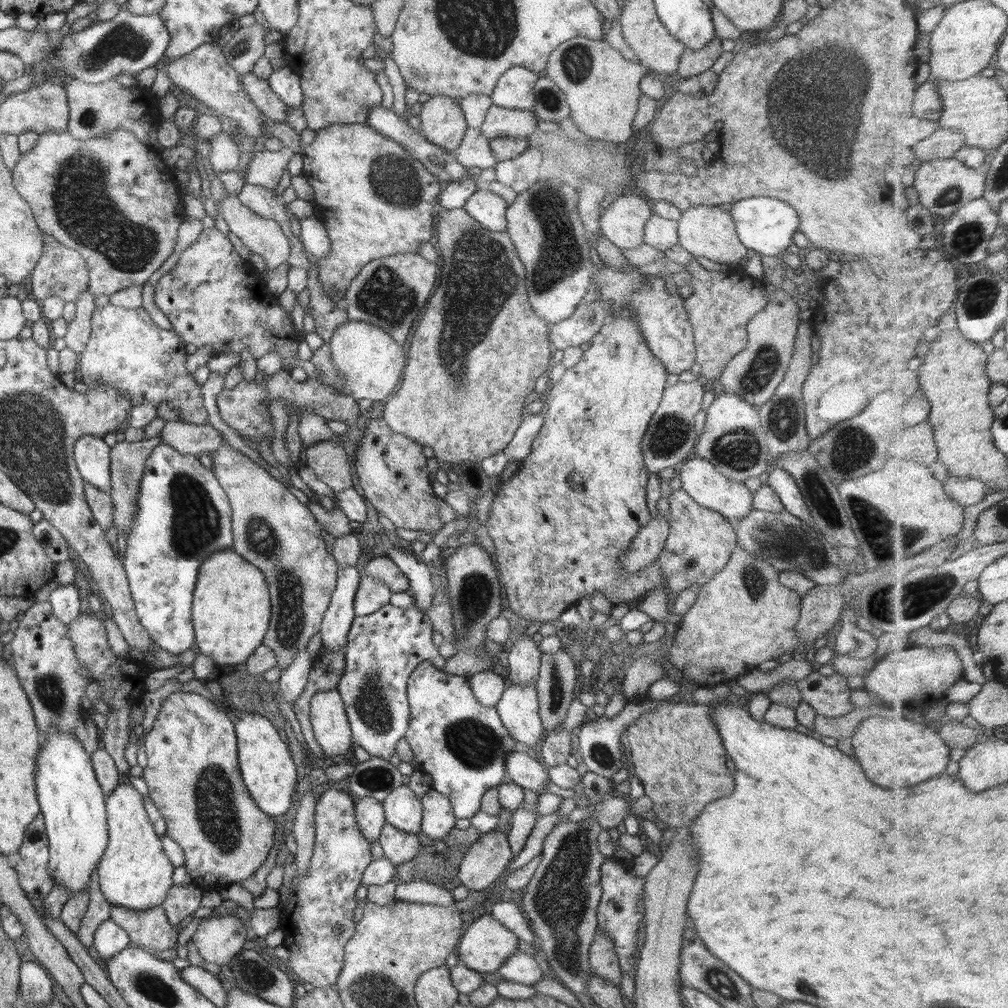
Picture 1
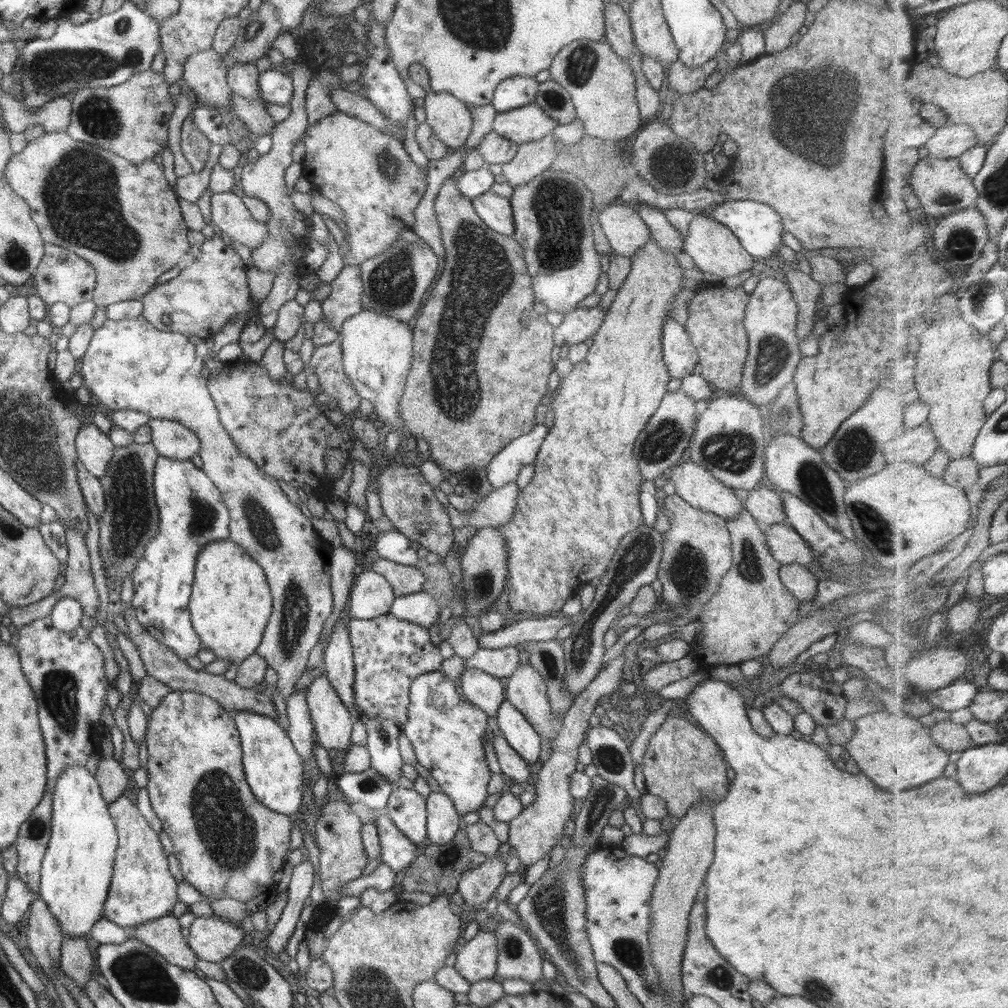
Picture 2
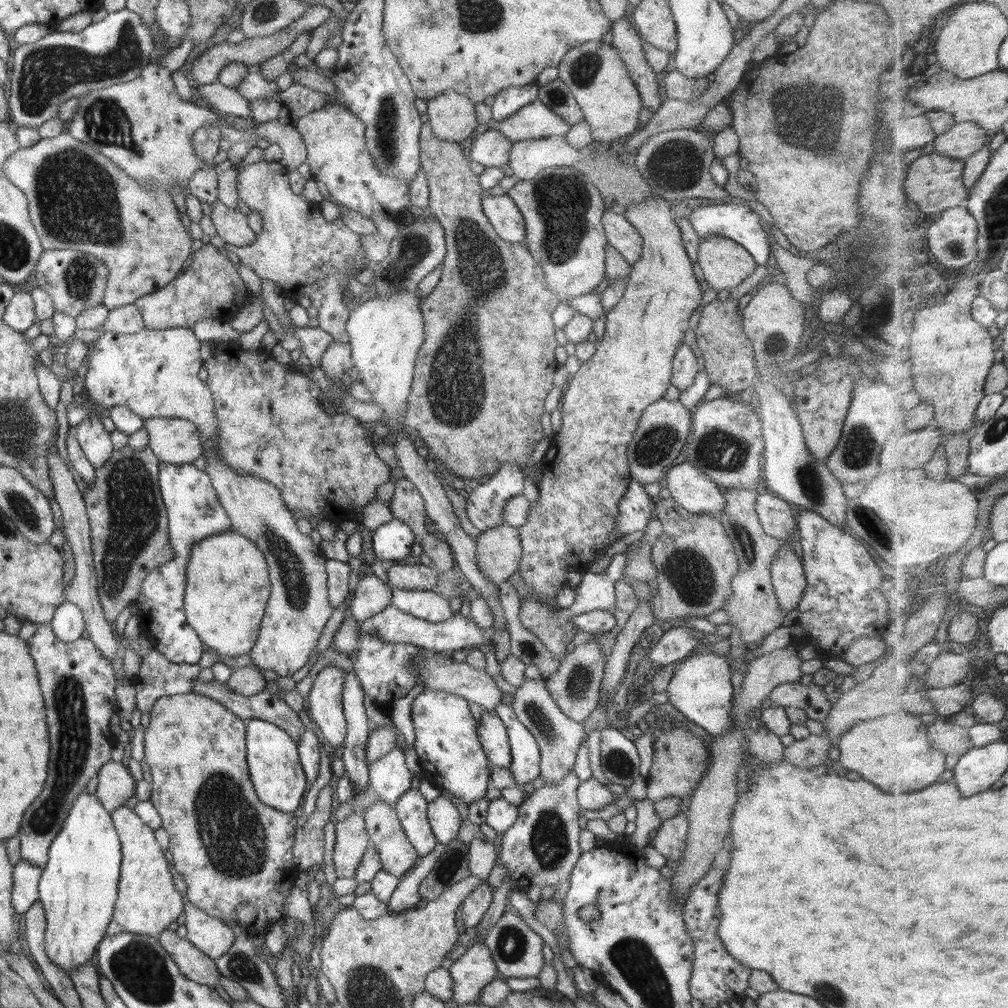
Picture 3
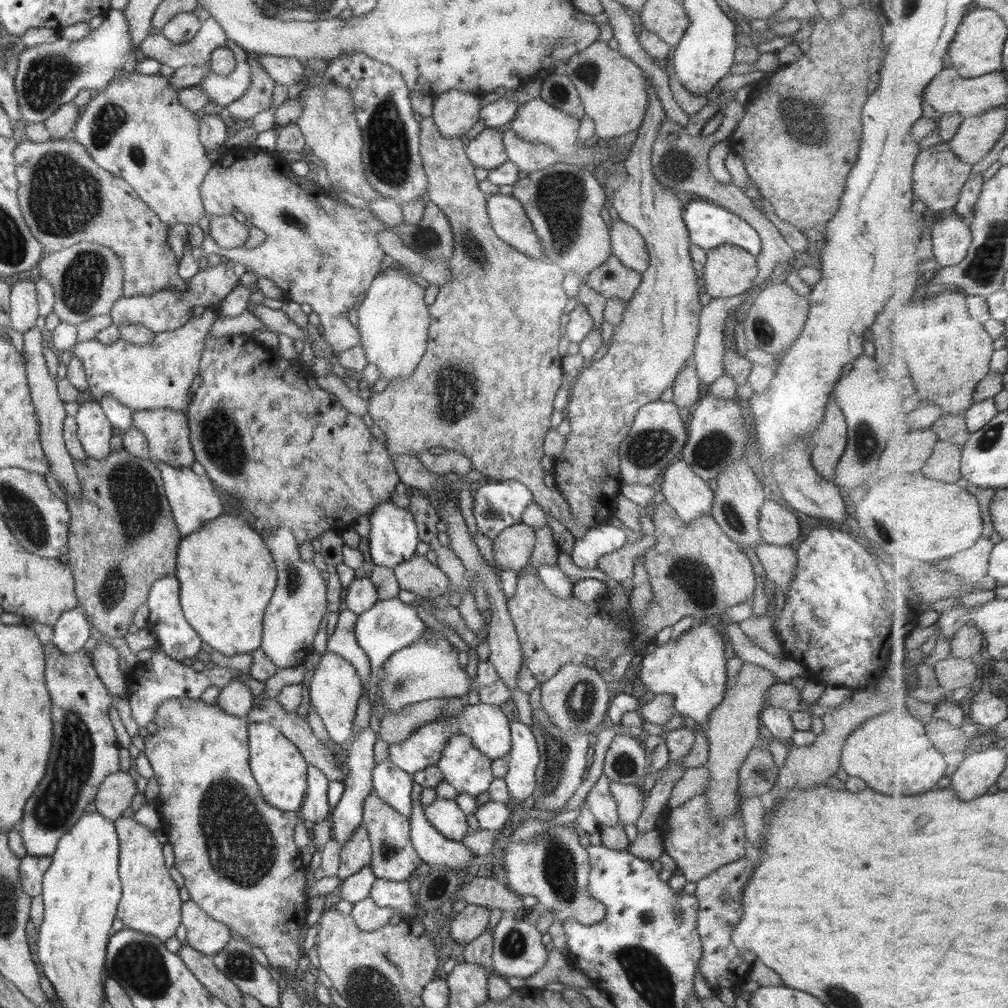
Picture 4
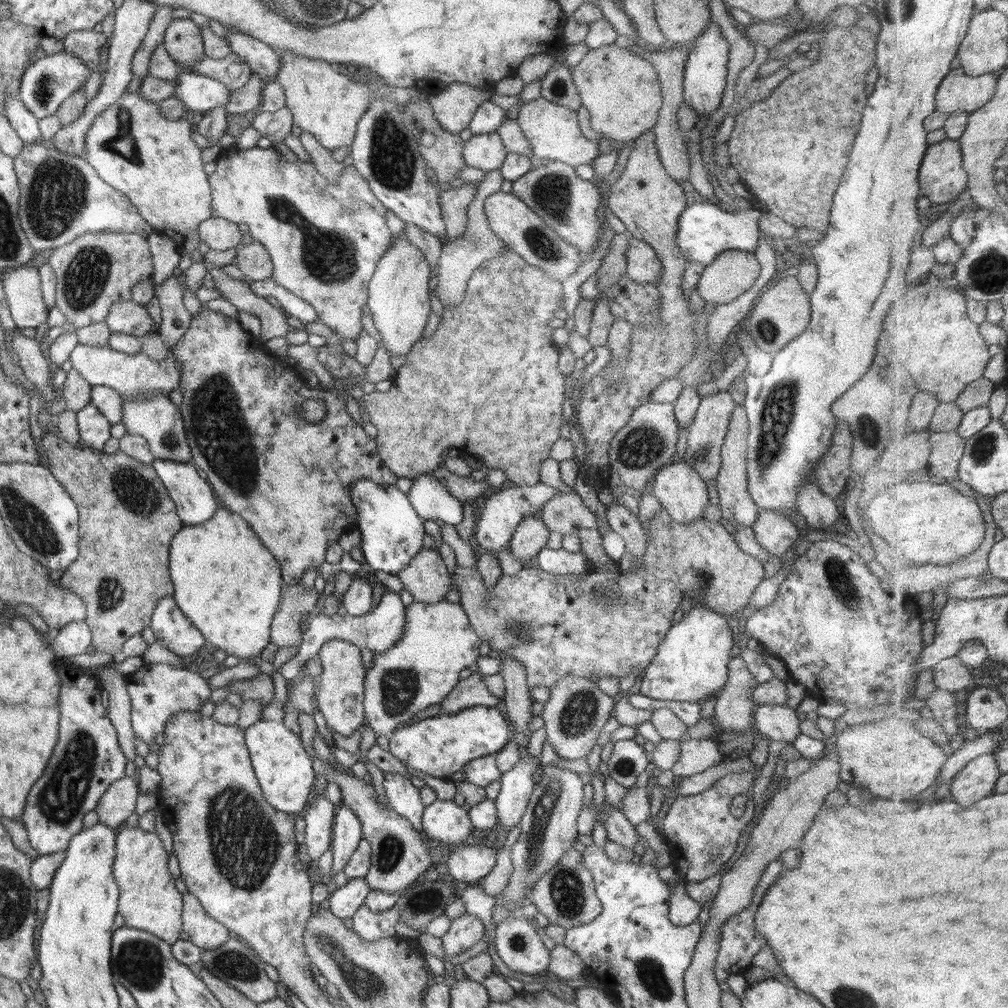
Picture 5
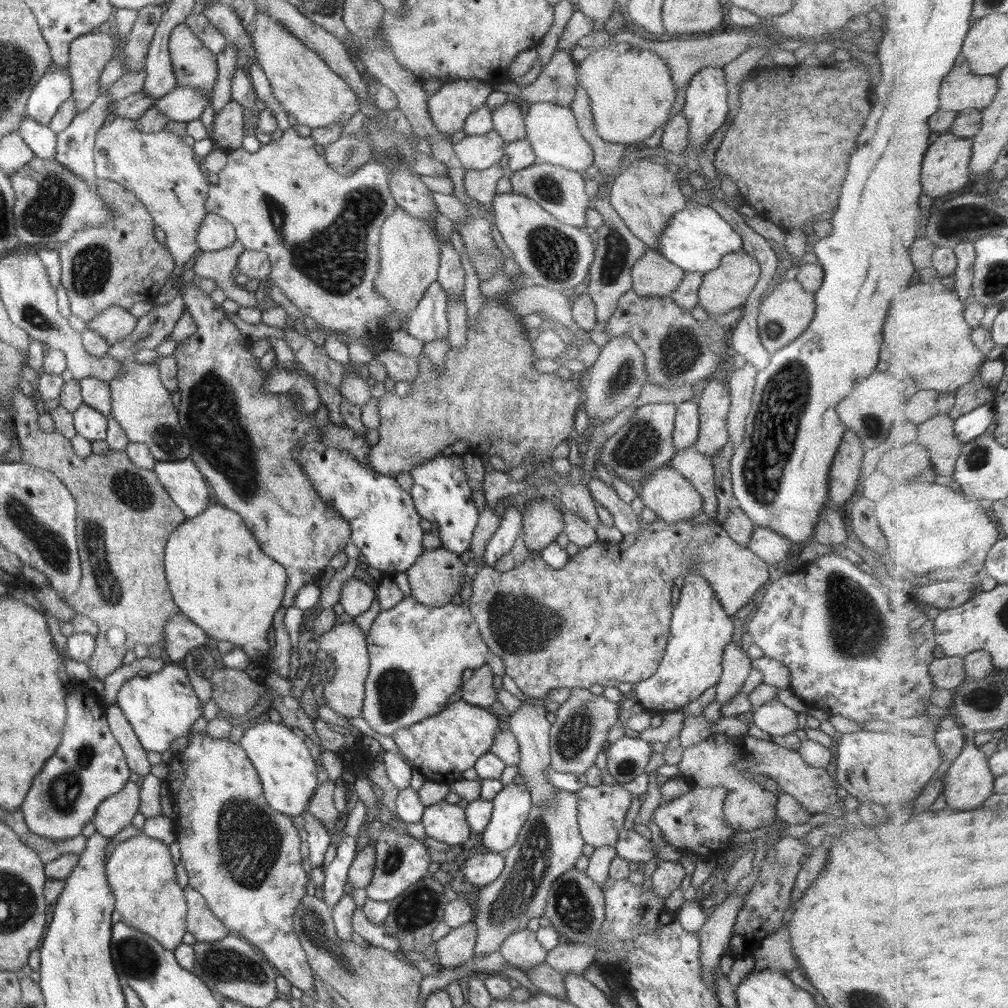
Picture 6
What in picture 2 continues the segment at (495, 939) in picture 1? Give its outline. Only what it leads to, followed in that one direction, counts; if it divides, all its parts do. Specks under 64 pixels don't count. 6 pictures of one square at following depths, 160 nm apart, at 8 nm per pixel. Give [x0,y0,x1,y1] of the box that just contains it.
[454,928,498,984]

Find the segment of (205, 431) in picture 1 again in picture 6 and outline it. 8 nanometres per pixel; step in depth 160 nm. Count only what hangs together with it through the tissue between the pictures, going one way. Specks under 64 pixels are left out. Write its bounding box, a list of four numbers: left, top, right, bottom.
[108,359,189,461]

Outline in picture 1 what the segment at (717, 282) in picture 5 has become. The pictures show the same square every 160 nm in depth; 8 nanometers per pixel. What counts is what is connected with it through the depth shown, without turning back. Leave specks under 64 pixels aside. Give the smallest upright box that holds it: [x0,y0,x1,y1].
[677,205,746,267]

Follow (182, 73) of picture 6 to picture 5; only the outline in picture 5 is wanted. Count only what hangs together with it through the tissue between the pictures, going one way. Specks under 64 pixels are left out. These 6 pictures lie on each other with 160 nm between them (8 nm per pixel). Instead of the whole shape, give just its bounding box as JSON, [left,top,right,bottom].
[162,19,205,73]

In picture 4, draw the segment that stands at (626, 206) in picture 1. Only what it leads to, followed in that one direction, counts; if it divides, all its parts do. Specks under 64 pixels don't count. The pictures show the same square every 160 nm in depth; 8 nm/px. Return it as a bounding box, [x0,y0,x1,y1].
[610,219,649,272]

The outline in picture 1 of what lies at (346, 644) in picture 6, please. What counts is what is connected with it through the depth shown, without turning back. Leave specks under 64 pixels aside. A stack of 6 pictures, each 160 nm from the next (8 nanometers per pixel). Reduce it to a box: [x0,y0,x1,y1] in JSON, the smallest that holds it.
[310,689,353,756]

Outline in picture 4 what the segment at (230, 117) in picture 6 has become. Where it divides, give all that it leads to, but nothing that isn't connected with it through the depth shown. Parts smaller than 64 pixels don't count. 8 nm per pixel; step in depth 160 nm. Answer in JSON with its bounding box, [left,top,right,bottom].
[228,52,276,121]

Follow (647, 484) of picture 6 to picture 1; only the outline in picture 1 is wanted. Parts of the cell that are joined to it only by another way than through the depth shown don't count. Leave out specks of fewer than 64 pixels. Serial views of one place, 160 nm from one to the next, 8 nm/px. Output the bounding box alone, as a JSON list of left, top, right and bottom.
[679,457,753,526]

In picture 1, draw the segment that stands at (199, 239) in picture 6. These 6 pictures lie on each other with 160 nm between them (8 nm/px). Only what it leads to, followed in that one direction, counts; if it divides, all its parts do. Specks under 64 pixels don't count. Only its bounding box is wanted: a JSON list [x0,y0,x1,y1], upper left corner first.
[216,195,290,276]

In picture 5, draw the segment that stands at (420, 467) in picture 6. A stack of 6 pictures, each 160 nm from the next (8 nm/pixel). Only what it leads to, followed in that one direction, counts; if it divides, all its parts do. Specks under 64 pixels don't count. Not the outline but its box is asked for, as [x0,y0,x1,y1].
[408,473,463,526]

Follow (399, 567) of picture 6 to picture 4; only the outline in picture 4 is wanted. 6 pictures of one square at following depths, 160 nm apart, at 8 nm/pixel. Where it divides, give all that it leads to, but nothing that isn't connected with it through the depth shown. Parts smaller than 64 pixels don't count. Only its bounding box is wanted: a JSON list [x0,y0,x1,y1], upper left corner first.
[370,498,419,568]

